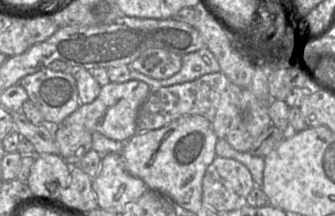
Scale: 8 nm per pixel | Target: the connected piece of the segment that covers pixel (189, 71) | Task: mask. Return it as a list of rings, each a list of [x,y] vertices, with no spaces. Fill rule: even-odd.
[[[205,47],[199,51],[183,55],[180,71],[167,79],[156,80],[142,73],[141,76],[144,77],[144,83],[146,83],[151,90],[157,90],[162,87],[190,82],[203,75],[218,72],[220,72],[220,67],[216,58],[209,49]]]

